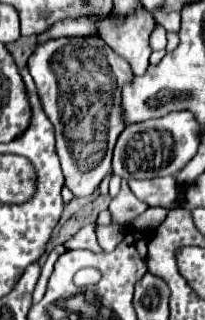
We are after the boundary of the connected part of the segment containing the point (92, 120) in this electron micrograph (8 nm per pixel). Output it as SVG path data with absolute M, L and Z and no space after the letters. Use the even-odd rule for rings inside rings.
M99 36L59 38L43 42L31 54L27 68L35 80L41 106L51 124L55 126L55 140L57 140L55 150L61 160L65 186L75 196L91 196L93 190L101 184L101 180L109 174L113 146L125 128L123 118L119 118L119 98L121 98L121 86L129 82L133 76L131 68Z

